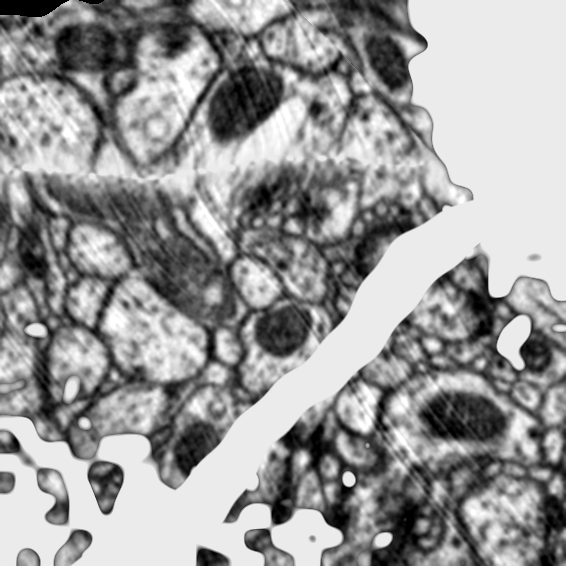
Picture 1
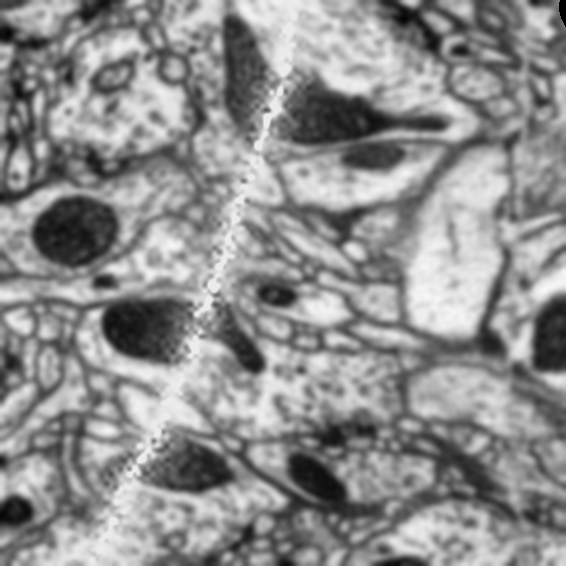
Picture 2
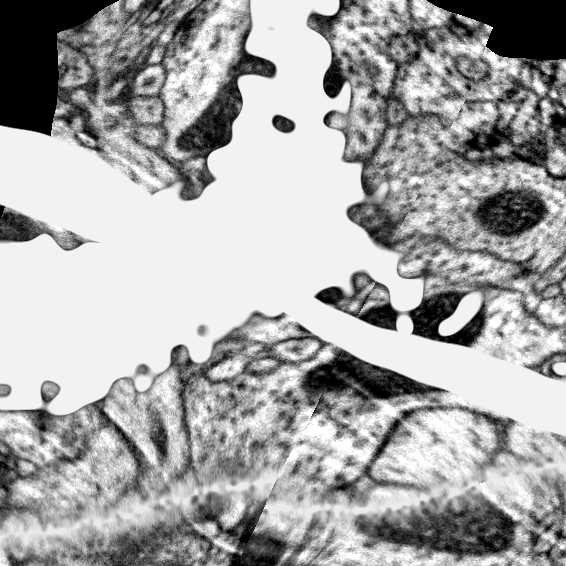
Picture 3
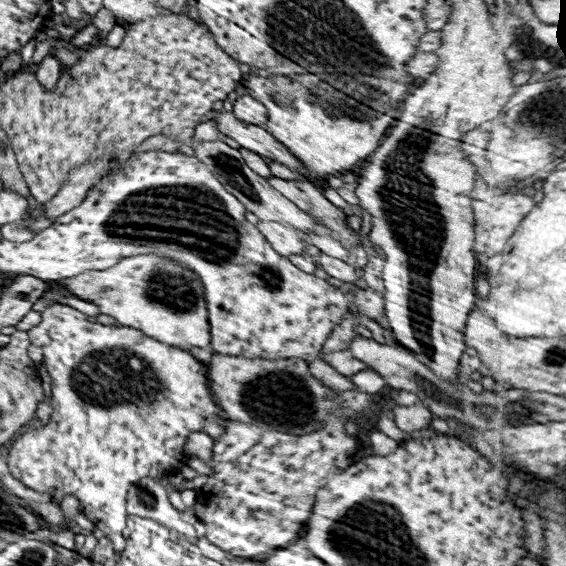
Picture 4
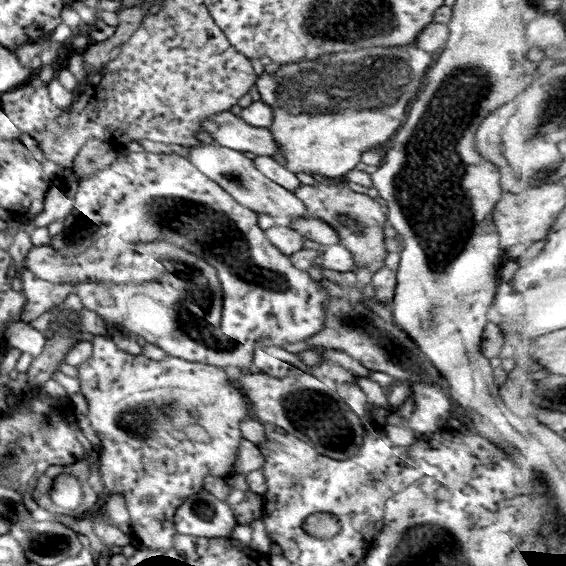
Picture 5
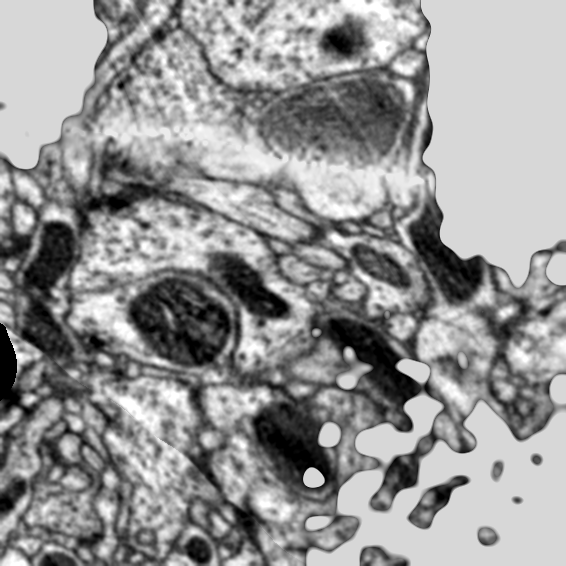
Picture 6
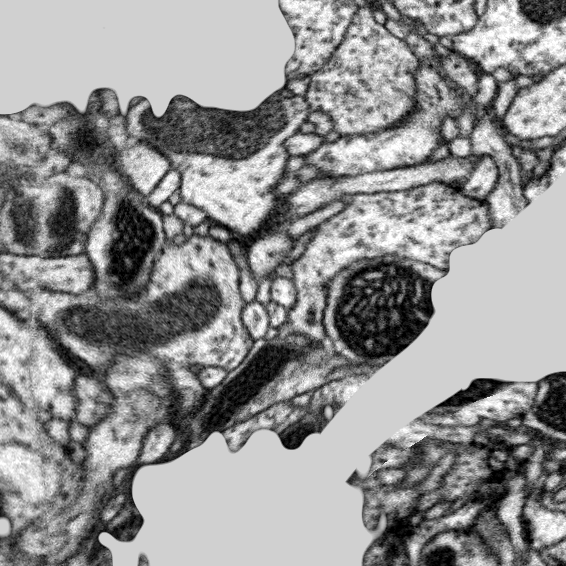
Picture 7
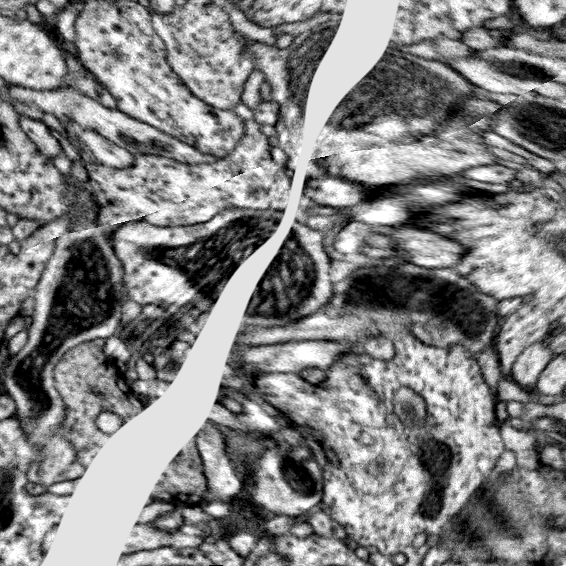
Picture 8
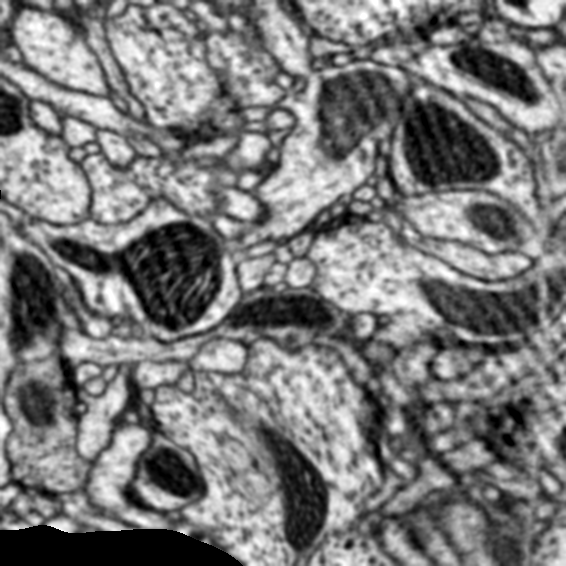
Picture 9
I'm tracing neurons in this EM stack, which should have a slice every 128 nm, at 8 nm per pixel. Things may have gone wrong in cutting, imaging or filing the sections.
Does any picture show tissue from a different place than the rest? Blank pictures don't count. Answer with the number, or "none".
1

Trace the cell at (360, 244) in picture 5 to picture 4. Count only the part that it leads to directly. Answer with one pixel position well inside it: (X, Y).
(305, 196)

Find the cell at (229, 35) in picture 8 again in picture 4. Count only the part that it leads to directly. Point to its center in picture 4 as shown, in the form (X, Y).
(169, 74)

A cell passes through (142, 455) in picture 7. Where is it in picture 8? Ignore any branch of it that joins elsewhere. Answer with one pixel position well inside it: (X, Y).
(530, 364)

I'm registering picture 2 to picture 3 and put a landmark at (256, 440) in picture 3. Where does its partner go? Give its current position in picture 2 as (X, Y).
(307, 396)

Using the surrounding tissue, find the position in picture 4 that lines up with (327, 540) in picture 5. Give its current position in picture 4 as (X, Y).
(249, 520)

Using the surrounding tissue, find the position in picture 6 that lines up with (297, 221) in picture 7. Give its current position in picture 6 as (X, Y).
(257, 223)

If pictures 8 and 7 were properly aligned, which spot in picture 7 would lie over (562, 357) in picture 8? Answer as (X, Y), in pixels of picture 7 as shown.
(122, 425)

